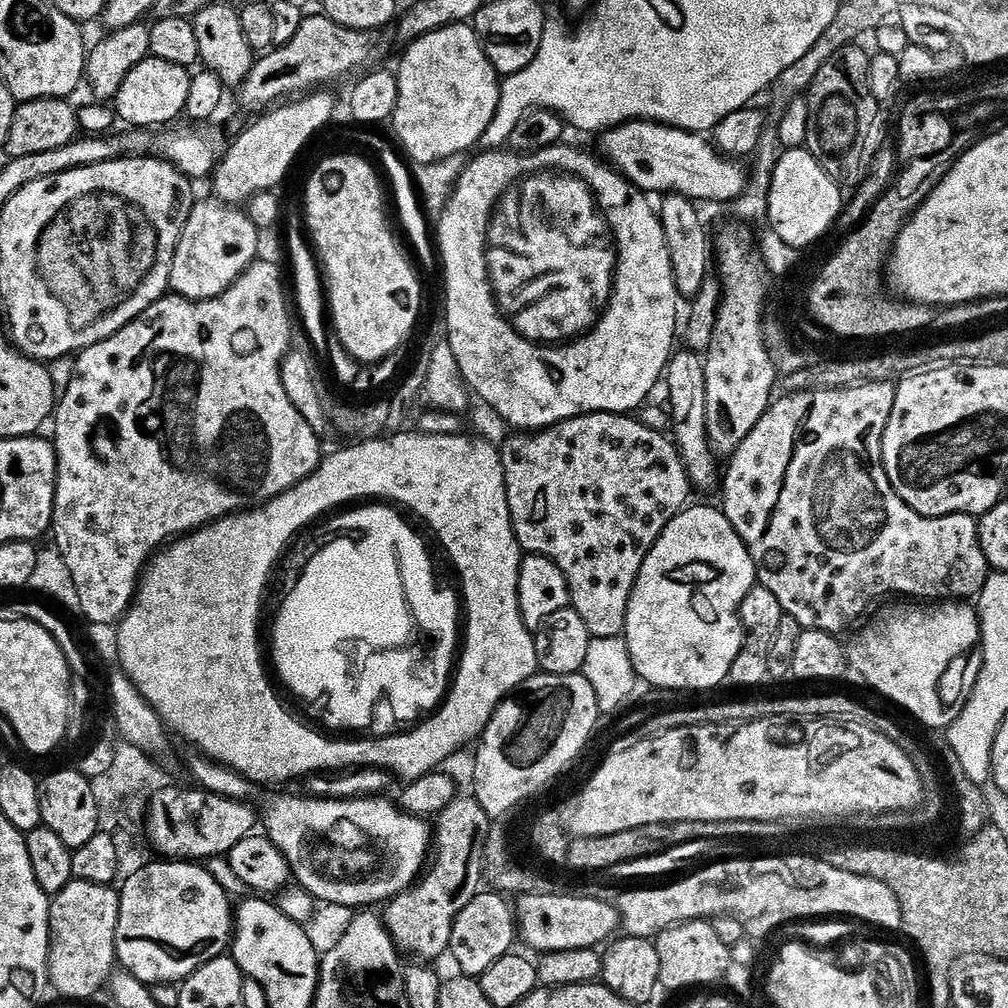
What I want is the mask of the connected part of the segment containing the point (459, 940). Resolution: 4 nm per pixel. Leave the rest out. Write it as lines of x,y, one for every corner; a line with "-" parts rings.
487,891
476,895
465,907
463,905
452,923
449,953
462,962
461,969
473,978
478,978
498,958
509,955
518,938
518,920
513,905
511,908
501,893

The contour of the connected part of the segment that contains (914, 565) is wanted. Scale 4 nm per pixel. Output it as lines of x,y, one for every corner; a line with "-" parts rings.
882,474
880,488
882,488
882,492
888,496
888,504
890,504
890,508
892,508
894,518
890,520
892,524
890,524
890,528
888,528
888,538
882,538
880,542
876,542
876,546
872,548
872,552
870,552
870,554
864,554
862,560
858,560
858,558
846,558
846,556
834,556
834,554
828,554
826,550
822,552
822,550
820,550
820,540
814,540
814,530
812,530
810,524
804,522
804,516
794,516
794,520
792,520
790,514
784,514
784,520
782,520
782,510
772,510
772,512
770,512
770,516
768,516
768,524
766,524
764,542
762,542
762,546
752,546
750,550
750,558
756,567
756,578
759,587
766,589
769,596
778,598
778,602
782,606
784,615
798,618
801,629
807,630
813,628
814,630
822,630
823,632
841,634
840,632
846,631
851,624
857,623
856,625
859,625
861,621
865,619
863,616
866,615
867,612
879,602
879,600
884,600
887,596
908,596
904,598
911,598
916,602
968,602
973,598
979,597
981,590
986,586
986,582
990,575
990,565
986,558
986,554
980,545
980,525
977,517
923,516
922,514
918,514
894,490
894,486
890,482
890,478
887,474

